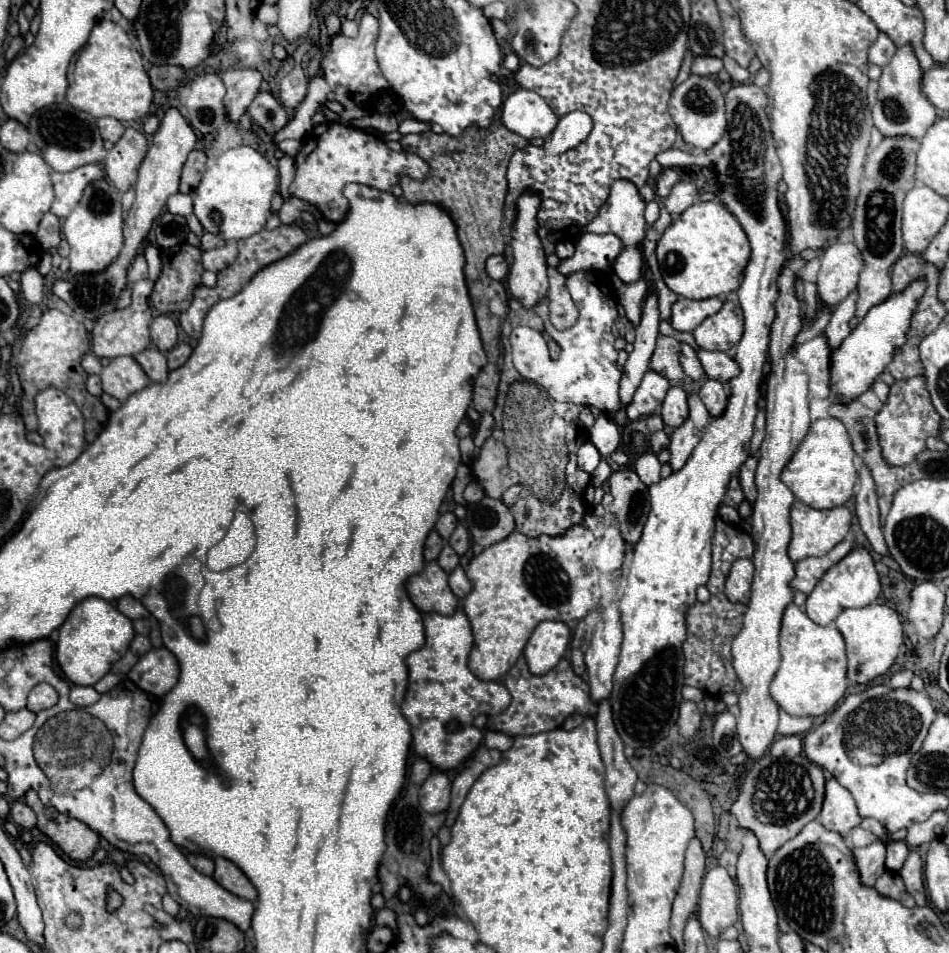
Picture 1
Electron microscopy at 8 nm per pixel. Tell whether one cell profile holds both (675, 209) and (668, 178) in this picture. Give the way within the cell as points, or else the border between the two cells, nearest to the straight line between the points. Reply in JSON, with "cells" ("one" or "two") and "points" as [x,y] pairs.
{"cells":"two","points":[[661,201],[664,201],[670,195],[671,189],[682,178]]}

